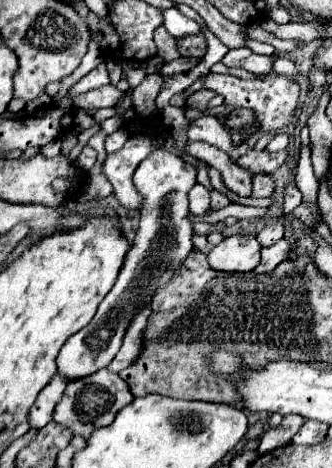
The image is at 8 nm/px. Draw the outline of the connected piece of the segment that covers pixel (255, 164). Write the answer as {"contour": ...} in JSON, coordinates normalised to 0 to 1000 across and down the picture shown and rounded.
{"contour":[[[753,314],[753,323],[729,335],[711,340],[711,348],[723,357],[735,357],[741,365],[753,365],[759,374],[777,374],[777,370],[819,370],[825,361],[837,361],[867,335],[867,323],[837,323],[837,327],[807,327],[801,318],[789,323],[771,323],[765,314]]]}

